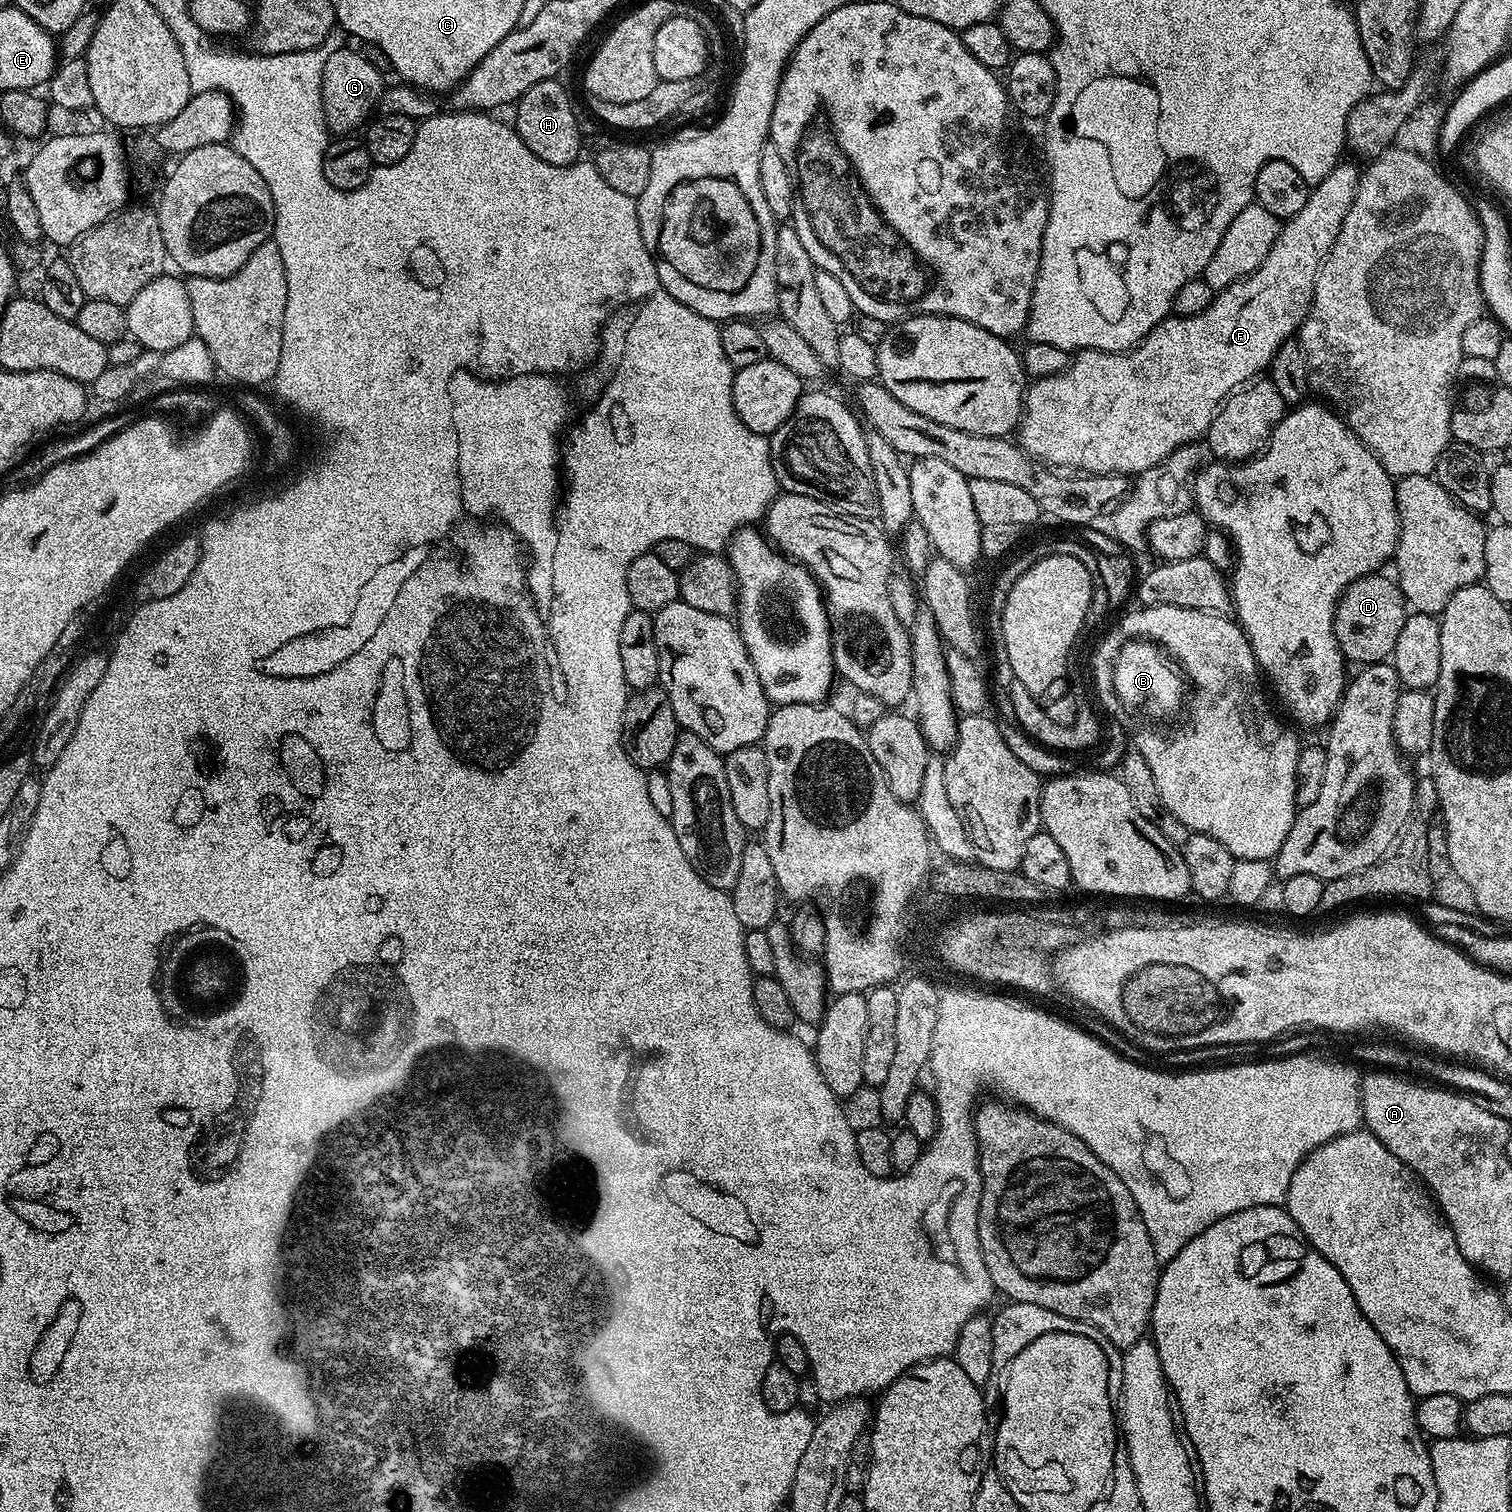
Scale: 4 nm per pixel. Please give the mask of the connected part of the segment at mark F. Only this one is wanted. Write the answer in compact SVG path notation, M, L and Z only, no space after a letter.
M1347 162L1336 164L1334 170L1330 170L1330 174L1326 174L1326 178L1318 181L1309 191L1306 206L1302 206L1302 210L1298 214L1283 221L1278 238L1269 253L1266 254L1265 260L1244 279L1235 281L1228 288L1217 291L1212 297L1210 306L1206 306L1206 310L1193 316L1170 314L1165 320L1158 322L1154 326L1154 330L1150 330L1150 334L1146 334L1143 342L1137 344L1135 348L1129 348L1127 352L1103 352L1093 348L1079 349L1069 359L1066 370L1062 370L1060 375L1033 379L1027 385L1024 393L1024 411L1020 413L1018 425L1020 447L1033 460L1038 460L1041 464L1049 465L1056 470L1079 470L1084 474L1115 474L1132 478L1158 466L1163 460L1170 458L1170 454L1174 454L1174 450L1184 447L1185 444L1195 444L1201 438L1207 437L1208 427L1214 422L1221 404L1241 386L1249 383L1257 374L1263 373L1260 371L1263 368L1265 371L1271 365L1278 346L1282 346L1282 342L1293 339L1299 333L1301 324L1308 317L1308 308L1312 305L1312 295L1320 268L1324 265L1328 252L1334 246L1334 242L1342 230L1342 222L1356 197L1356 191L1360 185L1360 173L1359 167L1355 168L1354 165L1347 164Z

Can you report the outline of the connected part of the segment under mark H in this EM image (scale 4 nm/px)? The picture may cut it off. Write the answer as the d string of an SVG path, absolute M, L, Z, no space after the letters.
M556 78L538 82L523 92L514 105L516 133L522 142L526 142L526 146L530 146L530 150L534 150L534 154L538 154L538 158L542 158L542 162L550 162L550 166L575 164L581 159L580 124L568 101L568 92L560 82Z

